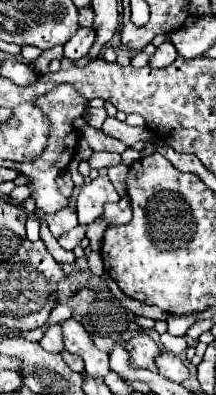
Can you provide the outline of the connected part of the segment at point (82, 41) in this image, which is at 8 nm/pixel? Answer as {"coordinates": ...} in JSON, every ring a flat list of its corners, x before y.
{"coordinates":[[79,28,75,32,75,36,65,44,65,58,79,60,79,58,87,56,93,42,95,42,95,32,91,28]]}

